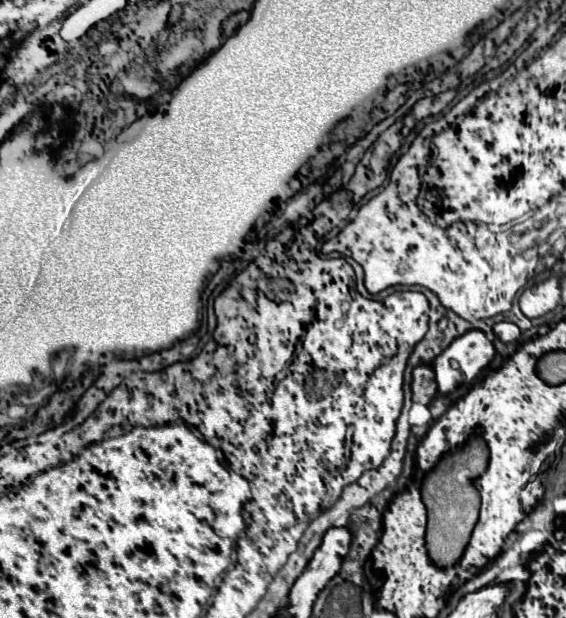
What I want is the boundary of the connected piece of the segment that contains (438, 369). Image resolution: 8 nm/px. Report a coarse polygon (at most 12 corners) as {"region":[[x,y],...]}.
{"region":[[482,331],[454,339],[432,363],[438,393],[470,383],[494,357]]}

